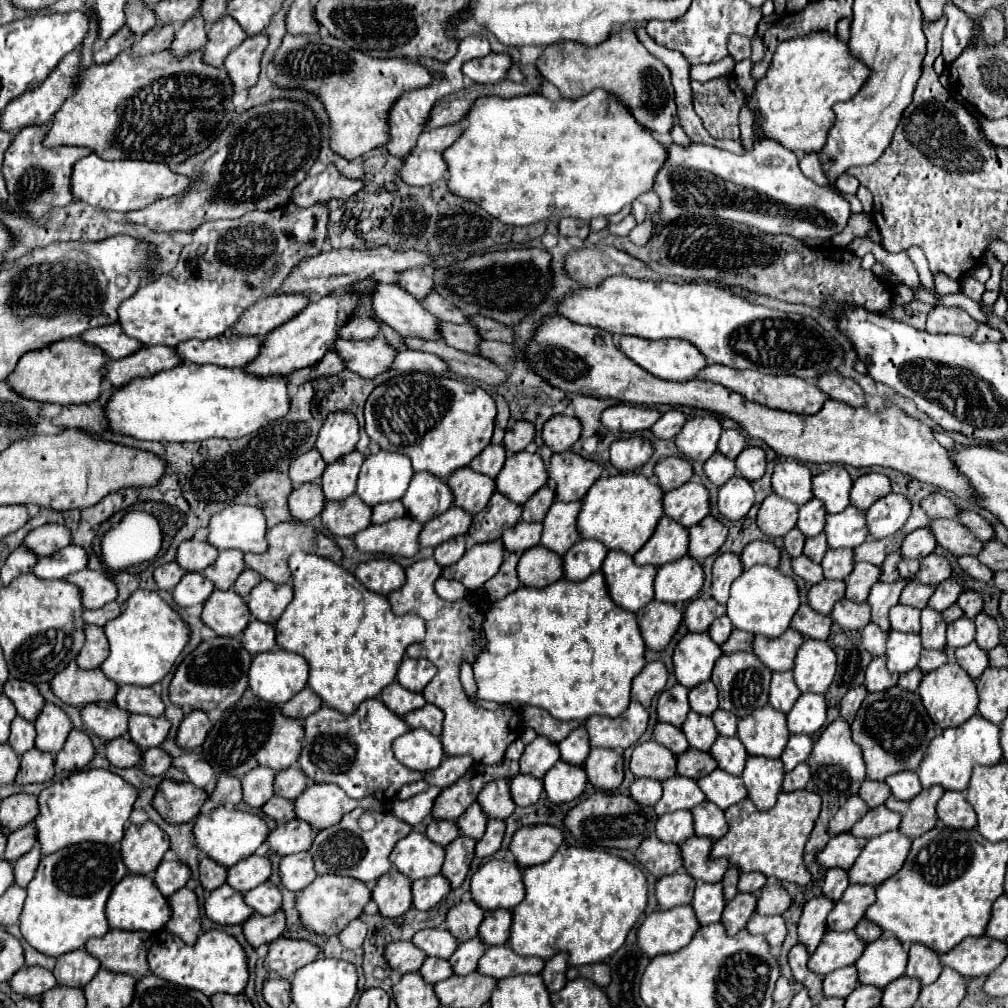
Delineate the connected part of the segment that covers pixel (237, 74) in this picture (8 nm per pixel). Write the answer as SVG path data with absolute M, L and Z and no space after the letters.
M264 33L256 37L246 37L246 41L226 57L224 67L232 81L234 93L256 85L260 73L260 59L266 45L268 45L268 37Z

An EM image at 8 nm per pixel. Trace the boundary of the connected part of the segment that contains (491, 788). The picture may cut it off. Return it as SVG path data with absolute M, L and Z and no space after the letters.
M496 779L488 783L478 797L482 809L488 813L488 817L500 817L506 819L514 813L516 803L510 795L510 779Z

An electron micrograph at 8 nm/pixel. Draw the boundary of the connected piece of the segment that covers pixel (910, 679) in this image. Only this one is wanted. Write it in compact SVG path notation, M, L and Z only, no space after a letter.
M912 669L912 671L908 671L908 673L902 673L898 683L902 685L902 689L916 691L916 689L918 689L918 685L920 685L920 681L922 681L922 677L924 677L924 673L922 673L920 669Z

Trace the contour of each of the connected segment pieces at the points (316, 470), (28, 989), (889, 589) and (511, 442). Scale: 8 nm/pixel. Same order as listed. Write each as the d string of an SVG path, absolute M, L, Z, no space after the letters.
M310 449L308 453L304 453L296 461L292 461L290 479L296 487L302 483L312 483L312 481L318 481L322 477L324 469L326 469L326 463L320 457L320 451Z
M24 967L12 977L10 985L16 993L22 993L24 997L38 997L56 987L58 981L54 979L54 973L44 967Z
M898 579L896 583L882 583L878 581L868 597L868 605L872 607L872 621L884 629L890 631L890 621L888 621L888 611L890 607L894 607L900 599L900 593L904 589L908 581L906 579Z
M516 421L512 423L508 429L506 429L506 435L504 435L504 447L512 453L518 453L518 451L524 451L528 443L532 443L536 435L536 429L532 423L528 421Z

